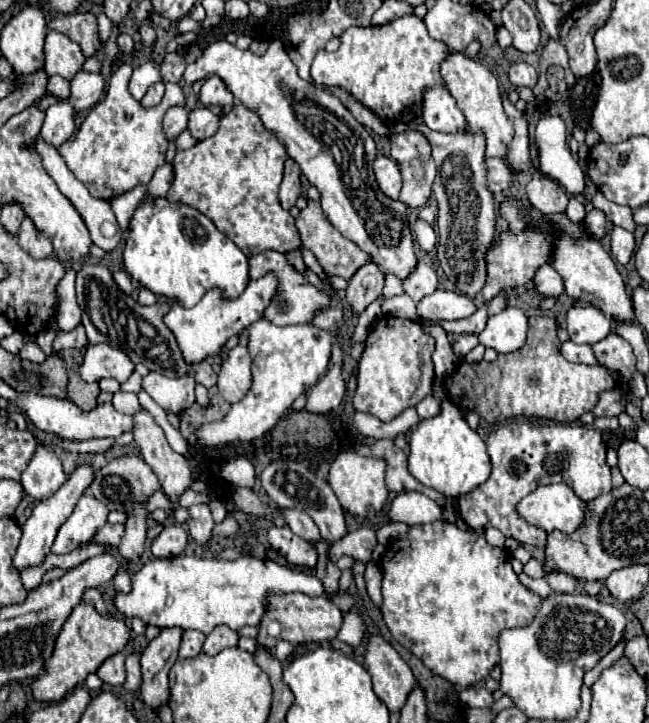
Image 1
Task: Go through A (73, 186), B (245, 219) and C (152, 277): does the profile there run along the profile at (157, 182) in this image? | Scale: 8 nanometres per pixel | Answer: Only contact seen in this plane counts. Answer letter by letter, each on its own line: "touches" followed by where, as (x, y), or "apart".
A: apart
B: touches (171, 180)
C: touches (155, 198)

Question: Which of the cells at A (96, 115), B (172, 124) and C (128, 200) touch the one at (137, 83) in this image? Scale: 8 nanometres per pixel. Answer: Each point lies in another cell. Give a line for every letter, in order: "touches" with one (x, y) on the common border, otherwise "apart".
A: touches (128, 87)
B: apart
C: apart

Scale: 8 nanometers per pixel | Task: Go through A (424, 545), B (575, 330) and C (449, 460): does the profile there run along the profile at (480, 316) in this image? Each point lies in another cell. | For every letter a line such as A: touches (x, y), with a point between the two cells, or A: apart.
A: apart
B: apart
C: apart

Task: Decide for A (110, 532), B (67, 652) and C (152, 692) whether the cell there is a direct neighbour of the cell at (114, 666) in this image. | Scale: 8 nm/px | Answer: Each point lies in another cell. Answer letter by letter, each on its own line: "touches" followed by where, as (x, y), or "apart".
A: apart
B: touches (105, 659)
C: apart

